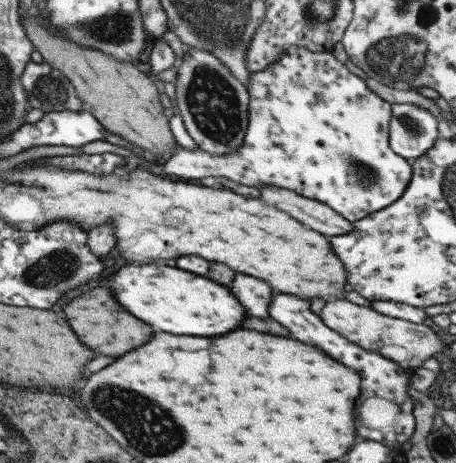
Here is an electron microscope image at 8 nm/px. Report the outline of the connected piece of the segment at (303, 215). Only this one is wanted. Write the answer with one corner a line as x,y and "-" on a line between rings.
263,186
259,190
261,202
277,207
307,228
324,234
326,237
349,234
356,226
330,206
315,199
305,198
292,190
277,188
277,186

